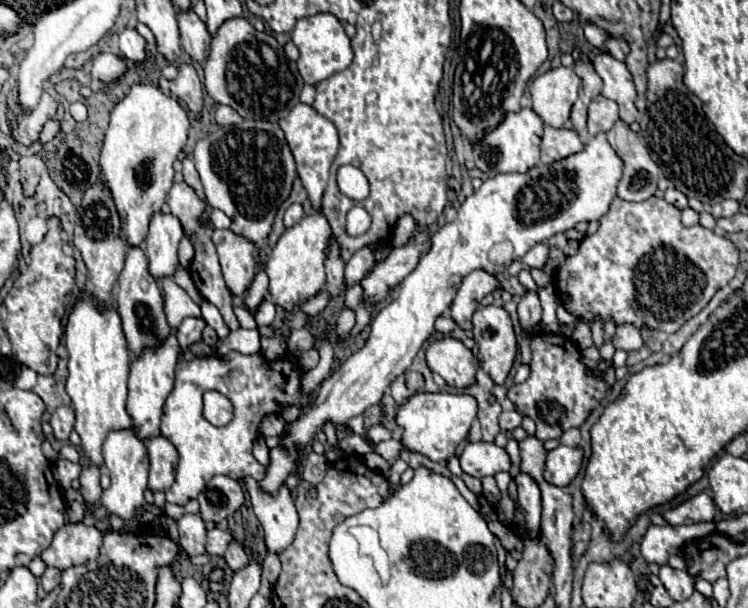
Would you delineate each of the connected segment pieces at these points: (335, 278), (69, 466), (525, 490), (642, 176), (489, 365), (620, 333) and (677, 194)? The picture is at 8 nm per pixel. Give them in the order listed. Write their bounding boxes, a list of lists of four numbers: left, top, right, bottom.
[[325,235,345,297],[53,461,81,487],[515,473,541,535],[607,121,661,201],[473,305,517,385],[613,323,643,351],[665,187,687,209]]

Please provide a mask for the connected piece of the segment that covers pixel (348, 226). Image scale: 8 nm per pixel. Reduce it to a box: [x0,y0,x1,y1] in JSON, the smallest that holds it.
[345,205,371,235]

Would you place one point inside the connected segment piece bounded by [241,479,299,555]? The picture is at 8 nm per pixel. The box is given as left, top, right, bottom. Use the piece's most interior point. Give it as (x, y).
(276, 513)

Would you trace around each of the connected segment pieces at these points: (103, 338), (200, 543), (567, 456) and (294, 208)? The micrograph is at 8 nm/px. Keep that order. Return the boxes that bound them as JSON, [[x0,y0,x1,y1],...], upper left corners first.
[[65,293,131,467],[177,515,205,557],[543,445,583,487],[285,203,303,227]]

